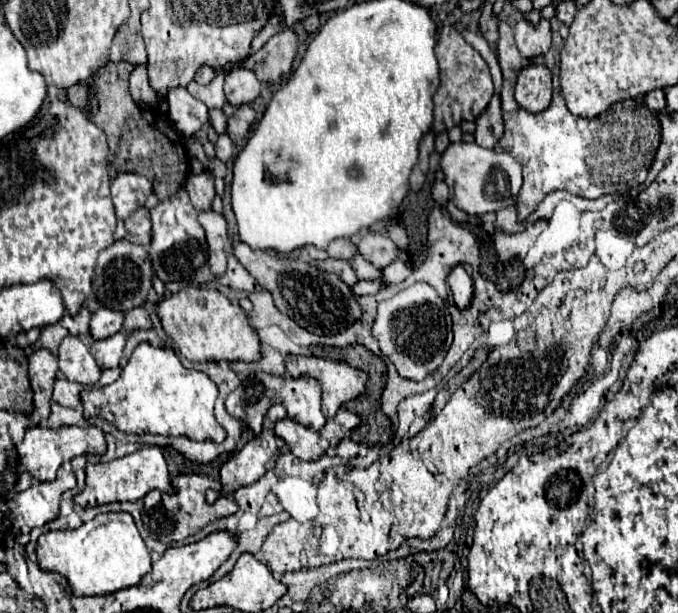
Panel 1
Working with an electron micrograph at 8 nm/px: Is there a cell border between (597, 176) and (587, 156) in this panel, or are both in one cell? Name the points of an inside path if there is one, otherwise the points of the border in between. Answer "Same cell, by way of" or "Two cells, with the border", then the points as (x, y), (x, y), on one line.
Same cell, by way of (597, 166)

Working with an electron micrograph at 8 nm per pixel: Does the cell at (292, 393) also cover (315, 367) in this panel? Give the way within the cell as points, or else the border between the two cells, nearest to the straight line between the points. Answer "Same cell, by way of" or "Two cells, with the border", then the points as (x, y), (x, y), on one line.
Two cells, with the border (294, 378), (309, 375), (318, 381), (322, 390), (321, 410), (327, 419)

